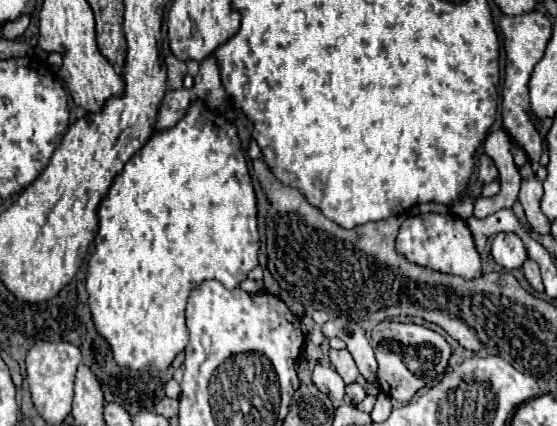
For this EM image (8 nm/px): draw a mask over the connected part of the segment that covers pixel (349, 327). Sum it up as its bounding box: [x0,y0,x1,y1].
[322,319,376,383]

